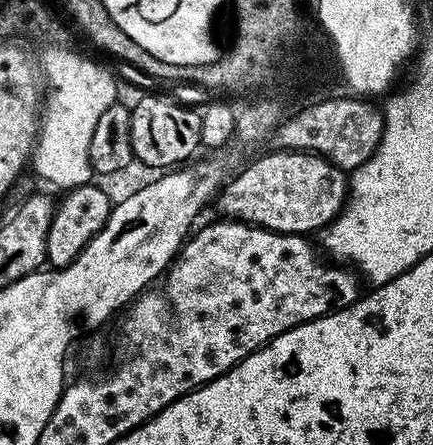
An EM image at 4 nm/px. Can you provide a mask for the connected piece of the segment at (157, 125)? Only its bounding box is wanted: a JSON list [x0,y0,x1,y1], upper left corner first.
[130,97,202,171]

